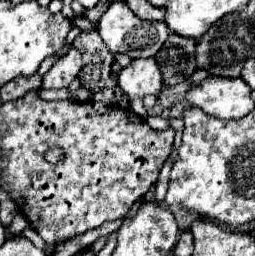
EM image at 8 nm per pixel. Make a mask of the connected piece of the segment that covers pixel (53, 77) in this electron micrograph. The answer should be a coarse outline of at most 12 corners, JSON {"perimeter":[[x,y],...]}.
{"perimeter":[[76,48],[54,62],[42,88],[68,88],[82,68]]}

